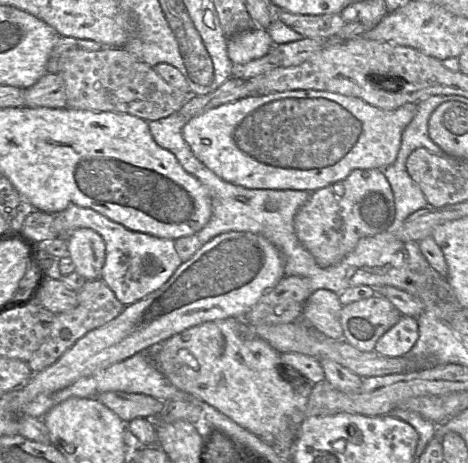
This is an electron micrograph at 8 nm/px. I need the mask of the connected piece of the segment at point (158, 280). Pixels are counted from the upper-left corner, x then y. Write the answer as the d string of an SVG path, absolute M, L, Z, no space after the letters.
M73 204L63 211L52 214L58 237L68 239L77 228L91 228L101 235L106 249L101 278L125 307L162 287L183 263L176 252L175 240L131 231L93 209Z

